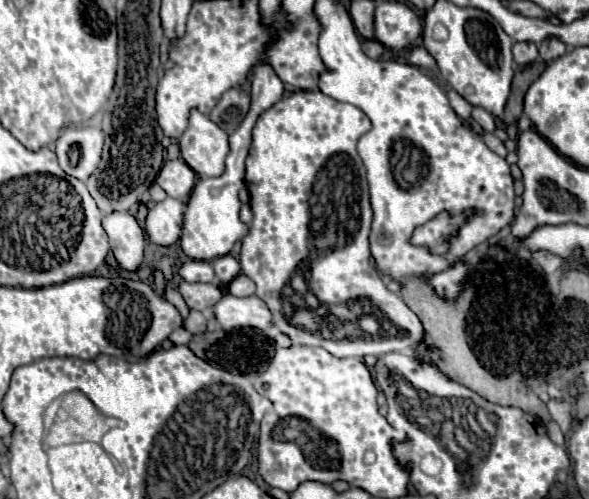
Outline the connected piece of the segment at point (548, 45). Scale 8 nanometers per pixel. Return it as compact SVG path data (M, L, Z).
M547 38L539 44L539 56L545 60L545 62L551 62L559 56L563 56L567 50L567 46L559 40L559 38Z

